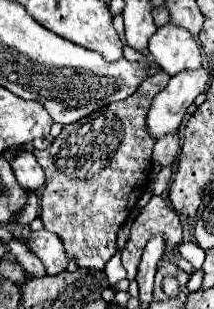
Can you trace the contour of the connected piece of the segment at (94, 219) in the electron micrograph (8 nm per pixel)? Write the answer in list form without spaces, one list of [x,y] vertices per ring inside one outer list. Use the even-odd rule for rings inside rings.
[[[156,70],[126,100],[104,106],[102,110],[96,110],[94,114],[64,126],[60,136],[52,142],[48,150],[34,150],[38,164],[46,172],[46,186],[40,196],[40,218],[44,222],[44,228],[60,236],[68,258],[76,258],[78,266],[82,268],[96,268],[96,270],[104,268],[104,264],[116,252],[114,242],[118,228],[124,224],[130,210],[136,206],[138,198],[148,188],[148,178],[152,170],[150,156],[152,156],[154,140],[150,140],[150,136],[146,134],[146,112],[152,98],[168,84],[168,80],[170,76],[166,72]]]

